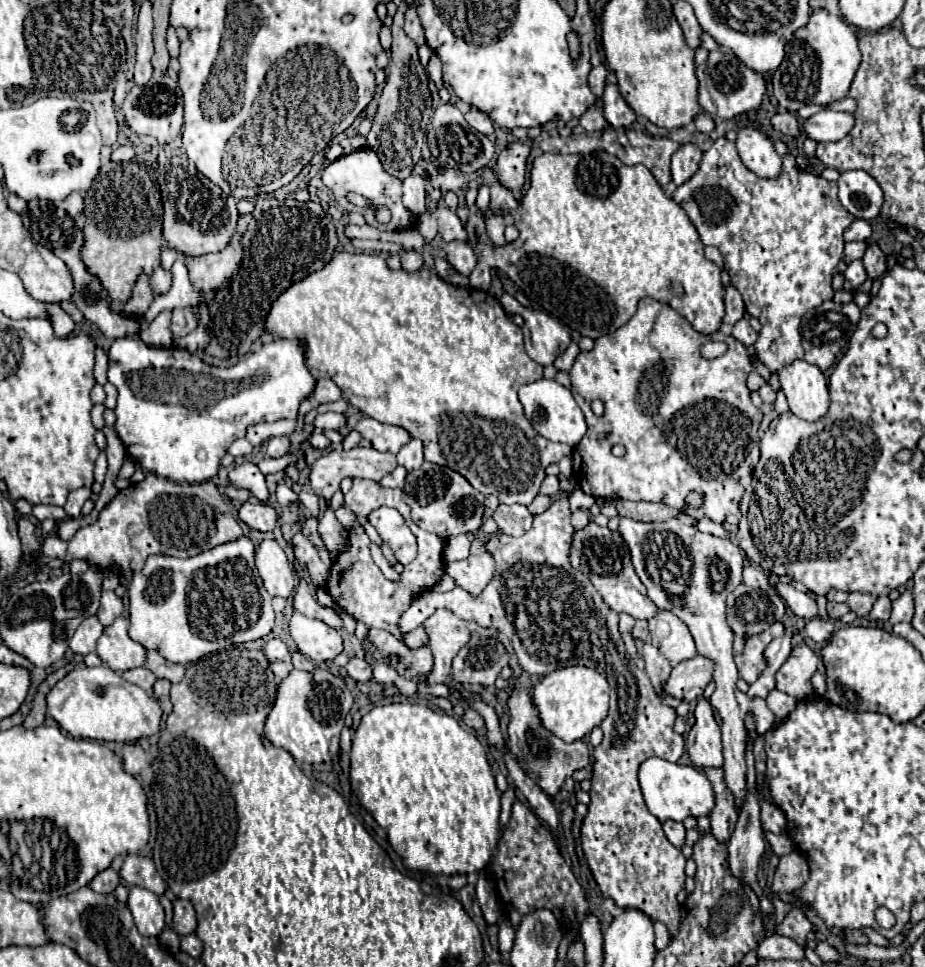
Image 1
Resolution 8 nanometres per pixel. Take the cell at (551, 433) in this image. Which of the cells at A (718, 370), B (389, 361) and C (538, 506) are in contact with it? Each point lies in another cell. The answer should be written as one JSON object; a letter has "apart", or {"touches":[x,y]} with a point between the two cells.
{"A":{"touches":[581,412]},"B":{"touches":[530,422]},"C":"apart"}

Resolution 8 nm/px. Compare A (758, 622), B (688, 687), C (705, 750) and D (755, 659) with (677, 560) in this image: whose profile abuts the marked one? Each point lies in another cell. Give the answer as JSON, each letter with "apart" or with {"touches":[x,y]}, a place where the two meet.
{"A":{"touches":[725,613]},"B":{"touches":[711,664]},"C":{"touches":[722,746]},"D":{"touches":[736,667]}}

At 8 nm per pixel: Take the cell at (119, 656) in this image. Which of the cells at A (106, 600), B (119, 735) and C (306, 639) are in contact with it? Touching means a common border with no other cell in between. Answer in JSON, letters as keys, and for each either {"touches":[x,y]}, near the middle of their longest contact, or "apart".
{"A":{"touches":[112,622]},"B":{"touches":[111,668]},"C":"apart"}

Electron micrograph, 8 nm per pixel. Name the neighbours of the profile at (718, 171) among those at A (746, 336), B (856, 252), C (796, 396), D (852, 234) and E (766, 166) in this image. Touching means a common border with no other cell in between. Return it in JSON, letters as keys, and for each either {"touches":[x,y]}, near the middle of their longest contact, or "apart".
{"A":{"touches":[758,337]},"B":{"touches":[843,250]},"C":{"touches":[789,364]},"D":{"touches":[845,229]},"E":{"touches":[754,172]}}

